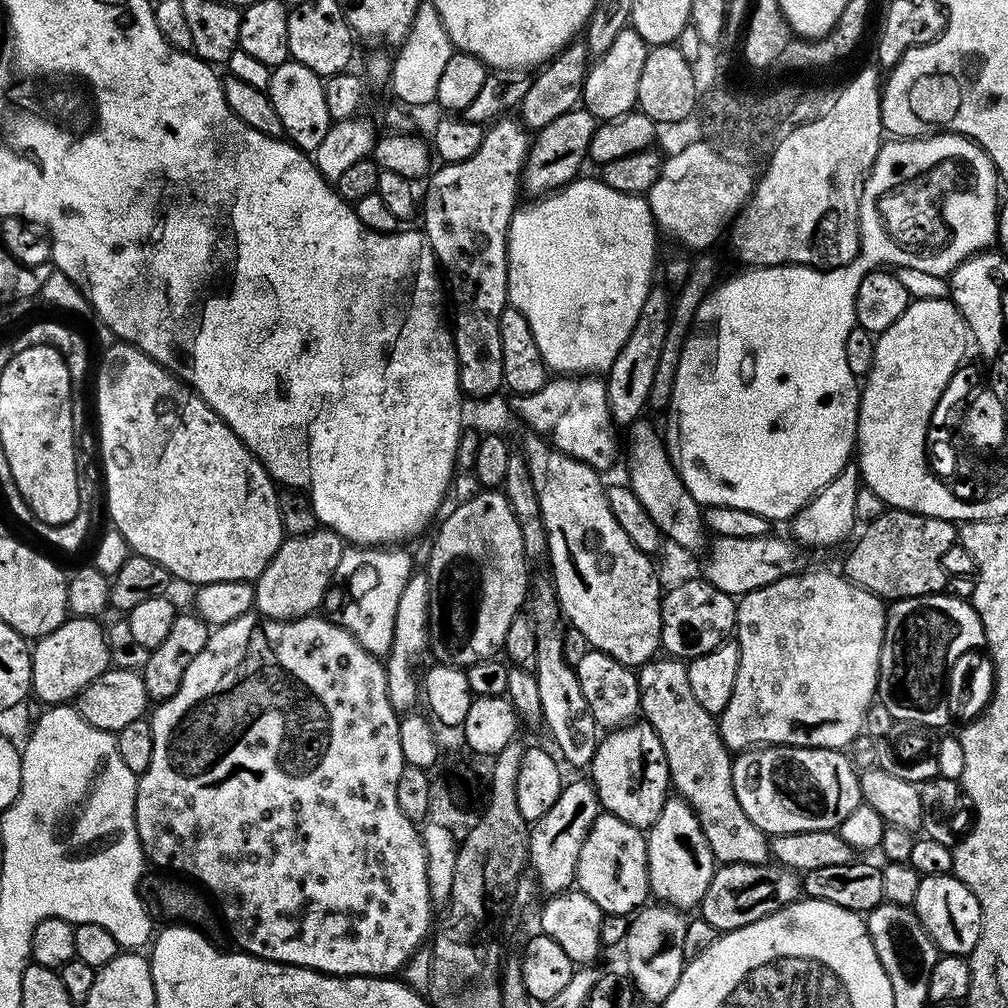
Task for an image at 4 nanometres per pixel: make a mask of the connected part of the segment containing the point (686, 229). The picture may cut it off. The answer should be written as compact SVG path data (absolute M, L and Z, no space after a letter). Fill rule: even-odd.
M680 148L677 152L672 152L660 165L660 173L658 174L658 178L654 182L654 186L649 190L646 194L646 199L648 205L650 206L650 210L652 211L652 219L656 222L656 227L659 229L661 233L664 232L668 236L673 236L674 239L677 240L680 244L685 244L688 248L696 248L694 250L708 250L713 247L711 245L715 242L716 239L719 238L720 235L725 235L726 229L731 225L732 221L736 219L737 214L739 214L740 209L744 207L745 204L748 203L748 200L752 196L752 190L756 186L756 181L758 179L757 173L754 171L752 173L752 168L748 164L739 164L736 160L727 160L724 156L707 156L706 153L703 152L700 148Z

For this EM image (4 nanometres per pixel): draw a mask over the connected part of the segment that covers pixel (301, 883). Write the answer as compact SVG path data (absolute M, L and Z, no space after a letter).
M253 610L242 614L242 618L234 618L234 622L226 622L213 627L209 631L208 641L202 654L198 654L198 658L194 658L194 662L190 662L190 666L182 674L182 686L178 686L178 690L173 696L159 701L151 709L150 723L154 730L154 755L150 758L150 766L144 772L139 773L136 782L136 825L147 863L149 865L157 864L160 867L157 869L171 870L173 873L184 878L191 878L197 885L203 886L207 895L214 901L215 907L216 904L220 907L220 912L224 915L224 920L228 923L233 938L236 939L235 947L247 952L250 956L256 956L259 960L272 960L275 964L293 964L299 968L312 968L326 976L387 976L392 978L404 968L412 956L421 951L423 944L420 943L424 939L424 943L429 939L430 929L434 924L434 916L432 920L434 901L430 894L430 882L426 878L424 838L421 829L398 806L398 782L405 763L402 758L402 746L398 743L400 716L394 710L394 706L390 706L390 698L386 694L384 670L385 665L382 663L381 657L370 655L349 632L342 630L342 626L338 626L323 615L313 614L297 620L269 620Z

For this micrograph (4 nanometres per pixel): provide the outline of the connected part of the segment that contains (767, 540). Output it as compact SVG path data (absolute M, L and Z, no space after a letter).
M769 534L767 536L759 536L758 538L726 538L725 536L716 536L714 542L716 545L712 549L709 547L708 561L703 561L702 576L714 586L718 586L718 590L722 590L726 594L730 594L733 598L744 596L747 592L758 590L762 586L770 586L770 582L778 582L787 576L795 576L798 572L803 572L809 567L809 553L805 551L801 545L797 544L791 538L783 540L780 536Z

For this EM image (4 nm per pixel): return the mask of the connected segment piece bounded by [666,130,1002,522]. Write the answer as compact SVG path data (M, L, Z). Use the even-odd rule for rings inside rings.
M888 130L877 139L871 157L872 169L875 170L876 176L880 176L880 192L888 192L888 174L896 174L896 172L904 170L906 176L912 180L914 166L916 166L916 170L920 166L920 177L924 178L931 172L937 171L939 160L958 160L959 158L962 164L965 164L972 171L972 188L966 189L965 192L964 190L954 190L954 198L947 198L948 202L958 204L958 212L960 212L960 216L958 216L958 250L954 250L954 242L952 244L946 242L950 228L942 226L940 214L934 214L932 211L928 216L923 216L922 207L918 206L918 218L912 213L912 220L910 220L912 208L909 205L902 204L903 202L891 205L887 211L881 214L880 204L885 204L885 201L884 196L880 196L879 204L876 204L876 200L872 200L872 208L864 208L864 222L860 225L860 253L854 258L854 262L843 264L841 268L827 270L809 268L802 264L775 264L769 268L748 266L740 270L744 272L730 277L728 281L725 282L724 280L717 283L705 295L709 296L697 306L696 321L692 324L692 333L689 334L688 341L685 342L684 349L680 352L680 361L676 364L676 377L672 380L672 405L668 408L668 432L666 430L667 450L673 466L675 466L677 474L681 476L686 490L693 495L701 506L710 508L714 506L734 506L738 510L754 510L754 514L762 514L770 522L776 522L776 520L791 521L798 509L810 503L850 463L854 456L861 385L858 383L858 378L854 374L850 374L850 366L846 362L846 338L850 335L850 330L857 327L854 301L862 278L866 278L868 272L879 269L881 266L911 266L914 270L926 270L926 274L948 278L951 277L953 270L959 266L958 262L954 262L954 266L950 266L956 252L958 252L958 258L969 260L973 254L985 251L991 245L988 243L993 243L996 240L996 217L1002 199L999 186L1001 187L1002 181L996 174L996 167L991 154L975 140L968 139L960 132L947 130L930 132ZM897 216L900 226L908 237L904 237L900 232L891 232L887 228L885 223Z

